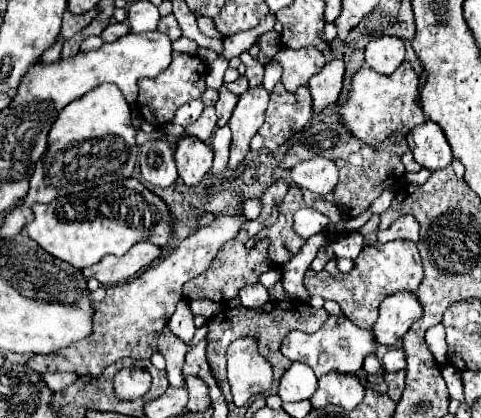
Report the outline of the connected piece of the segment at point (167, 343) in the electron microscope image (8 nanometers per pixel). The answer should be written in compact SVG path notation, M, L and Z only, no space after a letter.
M168 328L162 330L162 334L158 338L158 352L166 360L166 376L168 376L170 386L174 386L174 388L184 388L182 364L184 364L186 350L188 350L186 344L178 336L174 336Z

